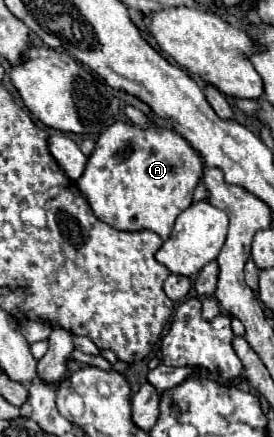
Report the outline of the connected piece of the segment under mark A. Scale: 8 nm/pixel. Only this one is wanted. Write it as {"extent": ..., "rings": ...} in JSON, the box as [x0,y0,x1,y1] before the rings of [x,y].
{"extent":[77,122,203,238],"rings":[[[131,122],[111,124],[89,154],[77,188],[93,214],[115,230],[151,230],[169,238],[175,218],[193,202],[193,190],[203,176],[201,154],[175,130],[163,126],[139,128]]]}

